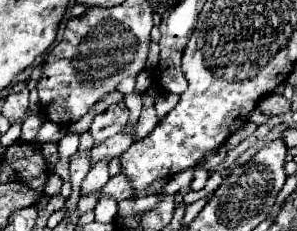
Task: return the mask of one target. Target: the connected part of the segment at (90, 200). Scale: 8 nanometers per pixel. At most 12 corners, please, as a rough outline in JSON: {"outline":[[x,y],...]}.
{"outline":[[100,191],[80,195],[78,211],[92,211],[98,203]]}

